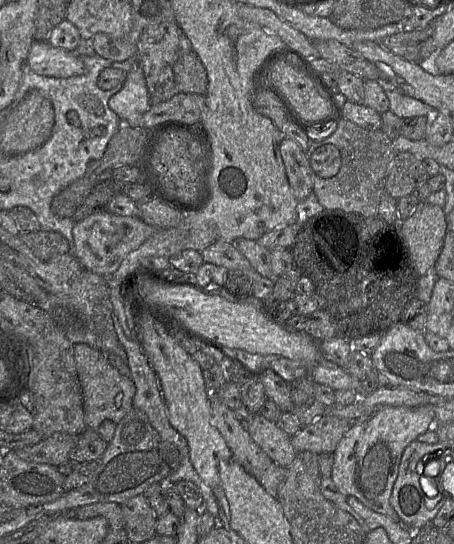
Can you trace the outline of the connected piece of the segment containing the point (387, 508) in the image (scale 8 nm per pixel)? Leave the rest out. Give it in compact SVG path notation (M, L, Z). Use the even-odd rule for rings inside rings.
M433 405L384 406L365 422L351 426L334 452L331 478L339 490L356 497L371 510L399 520L390 503L405 448L436 424Z

